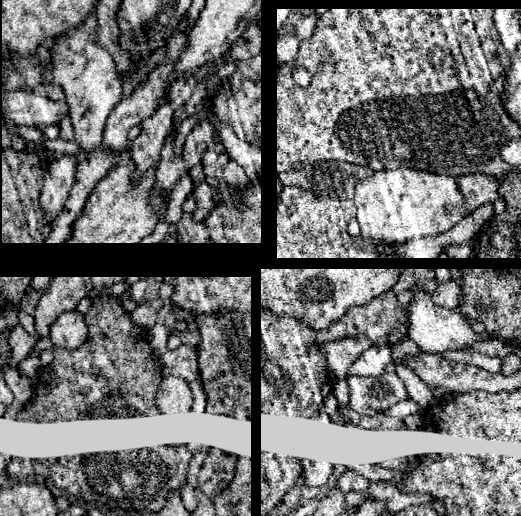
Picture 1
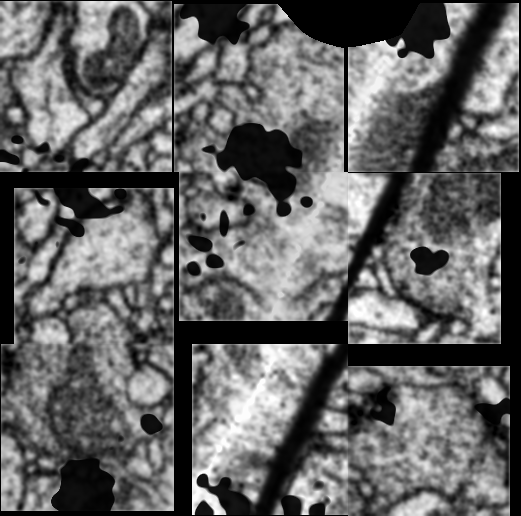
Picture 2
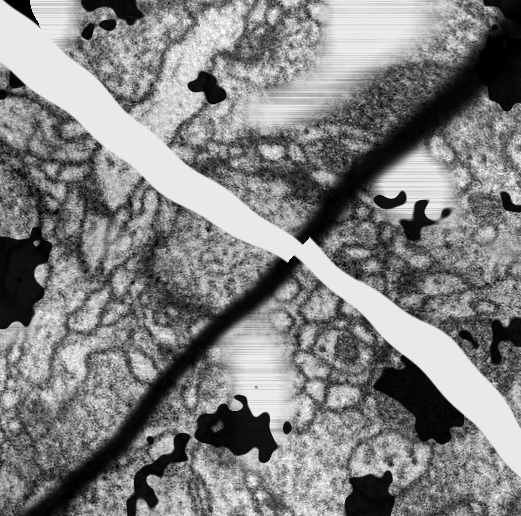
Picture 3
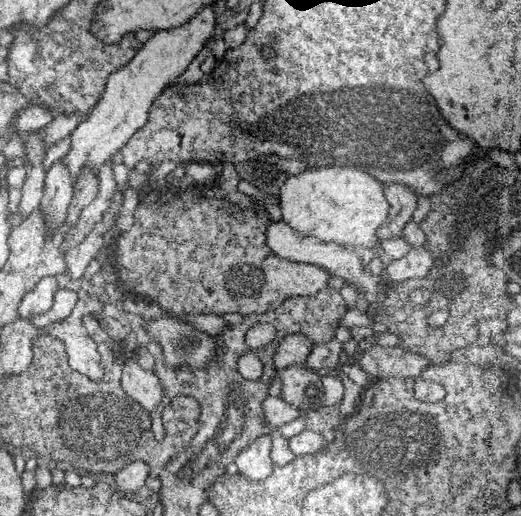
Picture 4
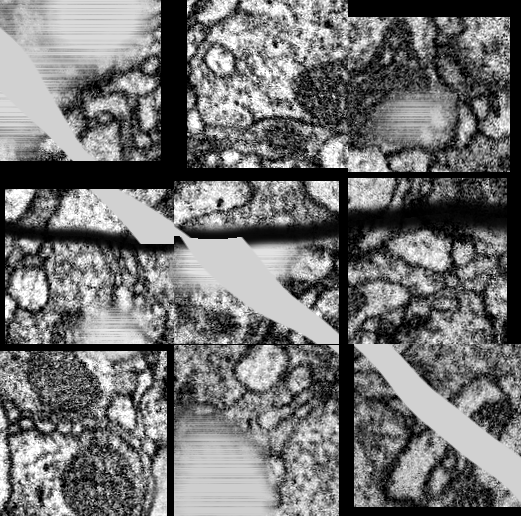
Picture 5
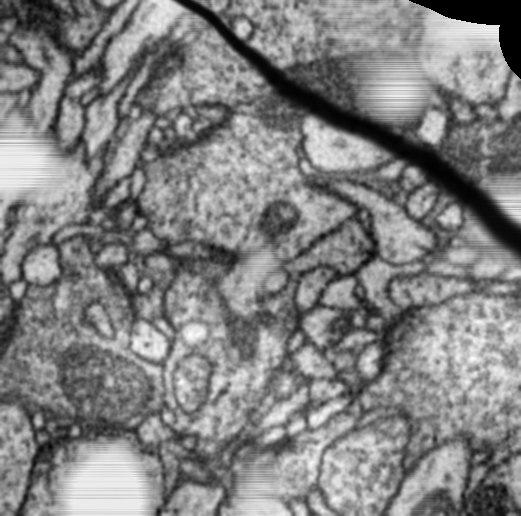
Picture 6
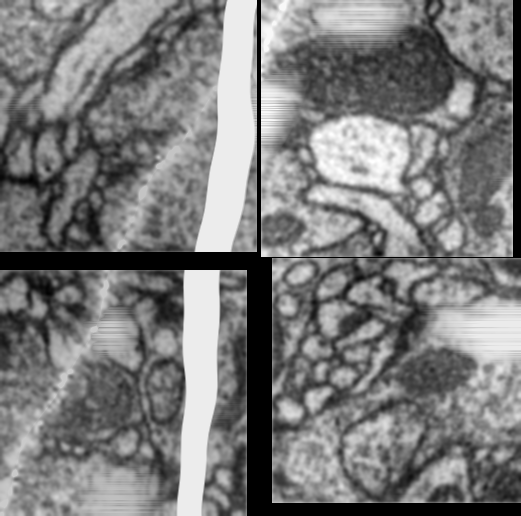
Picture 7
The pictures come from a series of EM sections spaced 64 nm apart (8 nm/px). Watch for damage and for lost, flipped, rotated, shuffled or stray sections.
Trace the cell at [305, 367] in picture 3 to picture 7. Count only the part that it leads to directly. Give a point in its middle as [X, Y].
[314, 347]

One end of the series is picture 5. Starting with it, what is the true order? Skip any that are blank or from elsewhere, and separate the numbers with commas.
5, 2, 1, 6, 7, 4, 3

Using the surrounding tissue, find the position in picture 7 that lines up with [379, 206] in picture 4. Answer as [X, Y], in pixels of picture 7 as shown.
[401, 150]

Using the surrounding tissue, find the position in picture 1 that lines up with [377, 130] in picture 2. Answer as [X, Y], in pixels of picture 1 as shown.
[413, 128]

